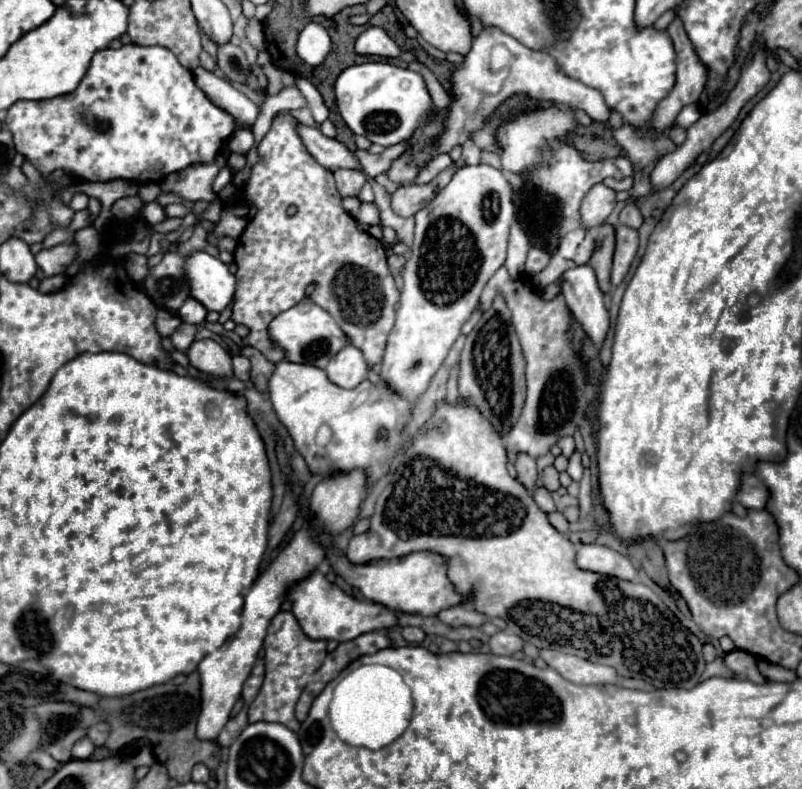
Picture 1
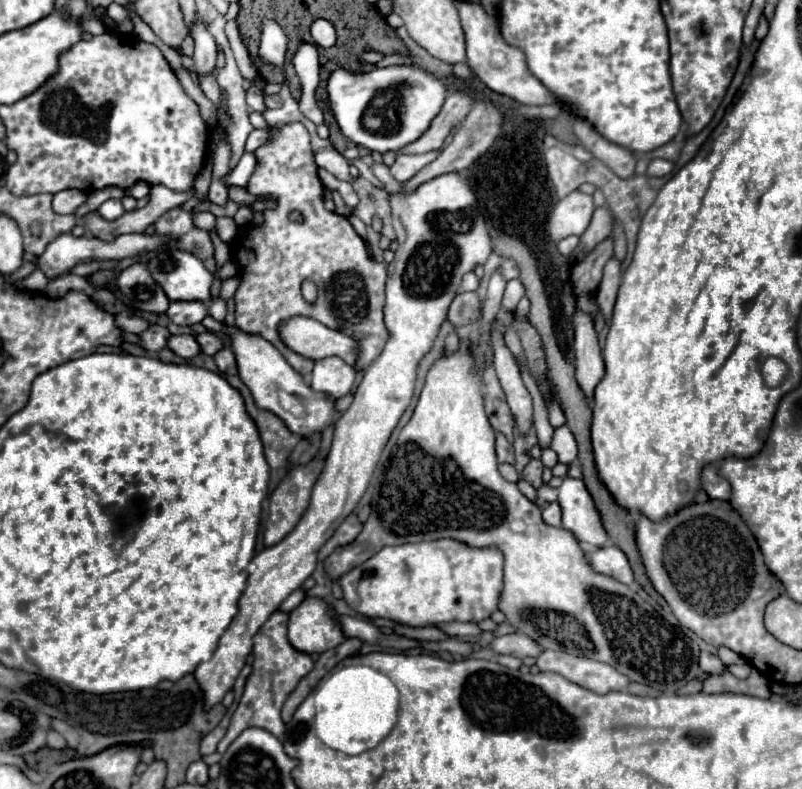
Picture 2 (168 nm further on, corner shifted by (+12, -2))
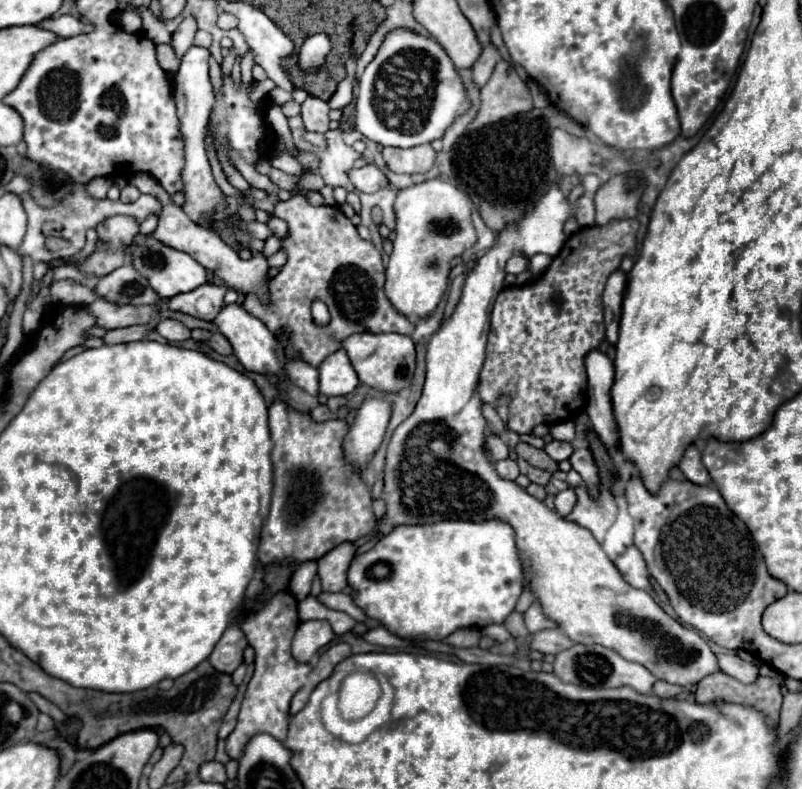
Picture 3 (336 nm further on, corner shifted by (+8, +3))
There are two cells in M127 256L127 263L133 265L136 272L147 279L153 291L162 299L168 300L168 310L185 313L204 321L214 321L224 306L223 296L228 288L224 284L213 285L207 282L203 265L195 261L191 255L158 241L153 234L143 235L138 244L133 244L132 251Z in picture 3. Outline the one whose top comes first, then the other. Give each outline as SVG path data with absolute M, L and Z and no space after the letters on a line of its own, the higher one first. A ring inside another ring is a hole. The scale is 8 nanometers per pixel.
M153 234L143 235L138 244L133 244L132 251L127 256L127 263L133 265L136 272L141 273L147 279L153 291L162 299L169 300L179 293L193 291L207 283L206 270L203 265L195 261L191 255L158 241Z
M205 283L193 291L187 293L179 293L175 297L171 297L166 304L166 308L170 311L185 313L196 317L196 319L204 319L204 321L214 321L223 305L223 296L228 288L222 285L213 285Z

